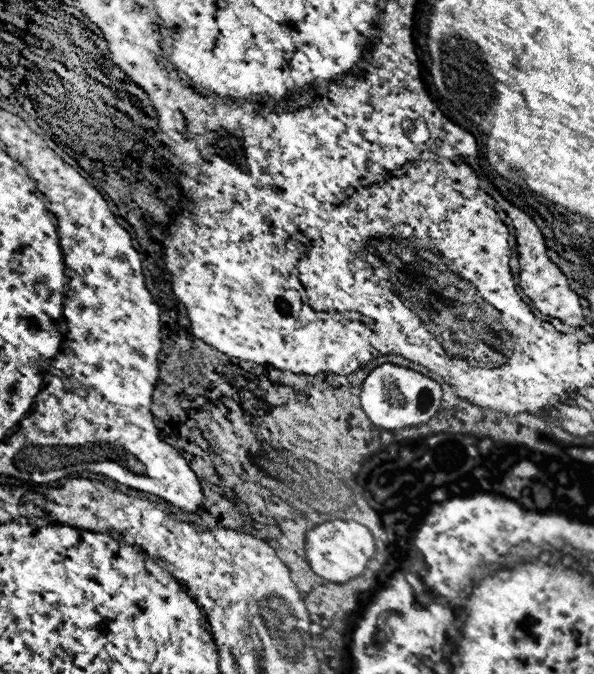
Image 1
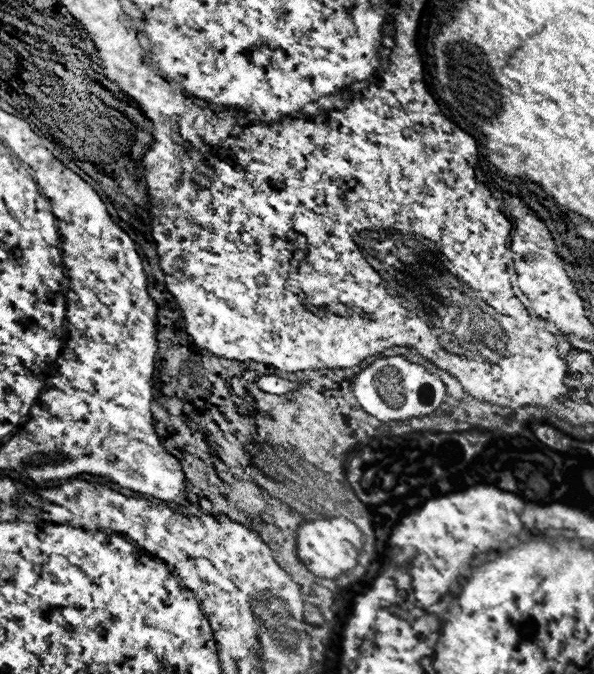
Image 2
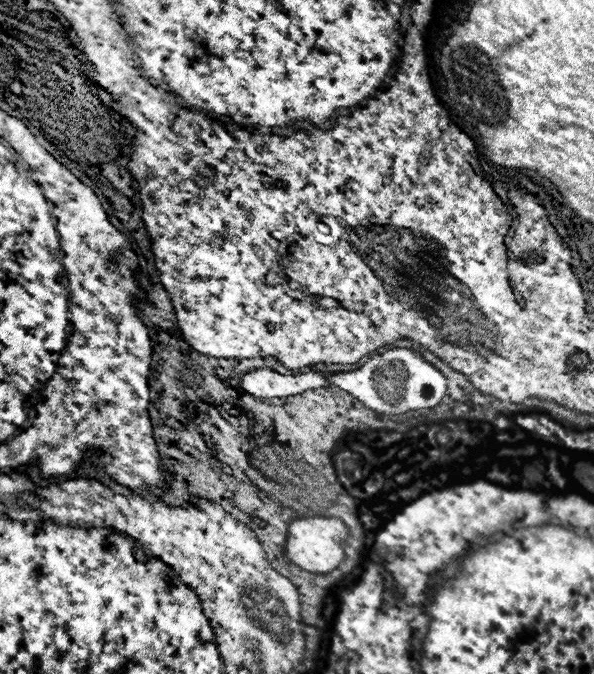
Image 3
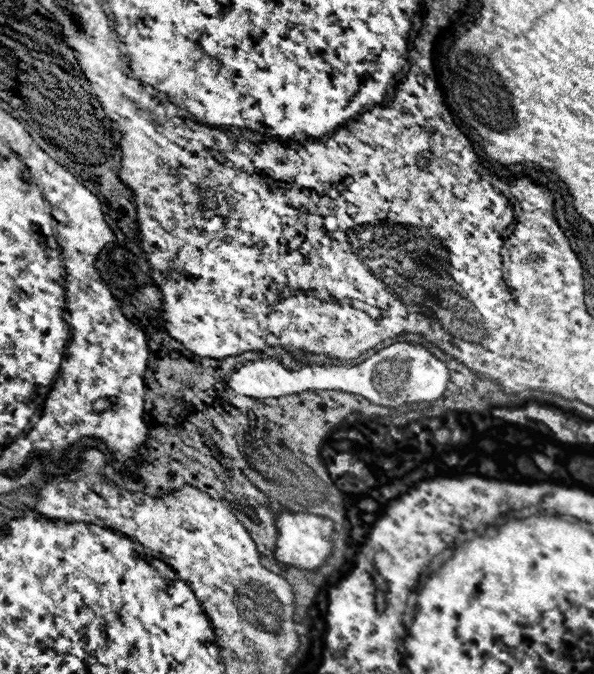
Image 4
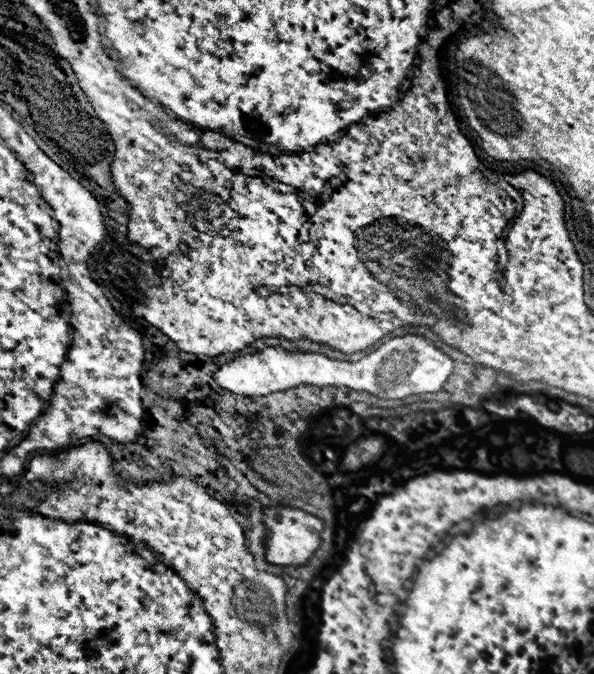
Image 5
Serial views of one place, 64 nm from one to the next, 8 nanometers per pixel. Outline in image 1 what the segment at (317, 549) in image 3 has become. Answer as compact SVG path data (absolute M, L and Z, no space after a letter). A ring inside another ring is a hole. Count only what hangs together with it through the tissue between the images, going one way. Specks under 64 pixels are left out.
M332 520L332 522L322 522L316 528L312 528L306 536L306 554L312 570L322 576L328 582L344 584L350 582L366 570L366 564L372 560L376 554L376 544L370 534L370 530L358 522L352 520Z

